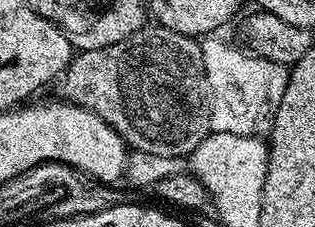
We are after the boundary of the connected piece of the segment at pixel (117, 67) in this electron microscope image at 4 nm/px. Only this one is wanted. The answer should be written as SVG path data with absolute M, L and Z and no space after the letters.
M146 25L126 41L73 54L58 86L63 102L102 117L132 151L188 157L210 134L211 105L199 42L159 25Z

